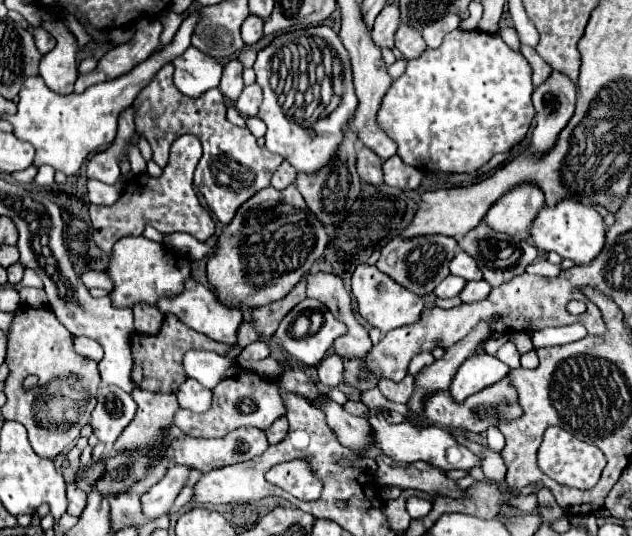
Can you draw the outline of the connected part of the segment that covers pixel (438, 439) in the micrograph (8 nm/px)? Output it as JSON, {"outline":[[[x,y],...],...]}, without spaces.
{"outline":[[[372,411],[370,413],[370,425],[374,431],[374,439],[378,443],[378,447],[392,457],[394,461],[404,461],[404,463],[412,463],[412,461],[426,461],[442,471],[448,469],[470,469],[474,465],[478,465],[478,459],[468,451],[468,447],[460,445],[452,433],[440,429],[440,427],[414,427],[408,423],[400,423],[400,425],[392,425],[386,423],[384,415],[380,411]]]}

